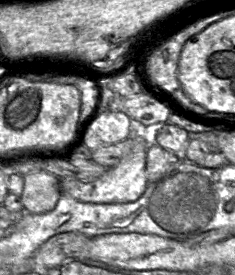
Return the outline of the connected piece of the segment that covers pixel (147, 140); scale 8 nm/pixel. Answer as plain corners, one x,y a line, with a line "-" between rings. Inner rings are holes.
155,130
134,132
134,150
116,167
108,168
105,174
92,182
76,179
59,179
62,193
89,203
128,203
138,200
148,186
146,177
146,155
149,145
155,144

